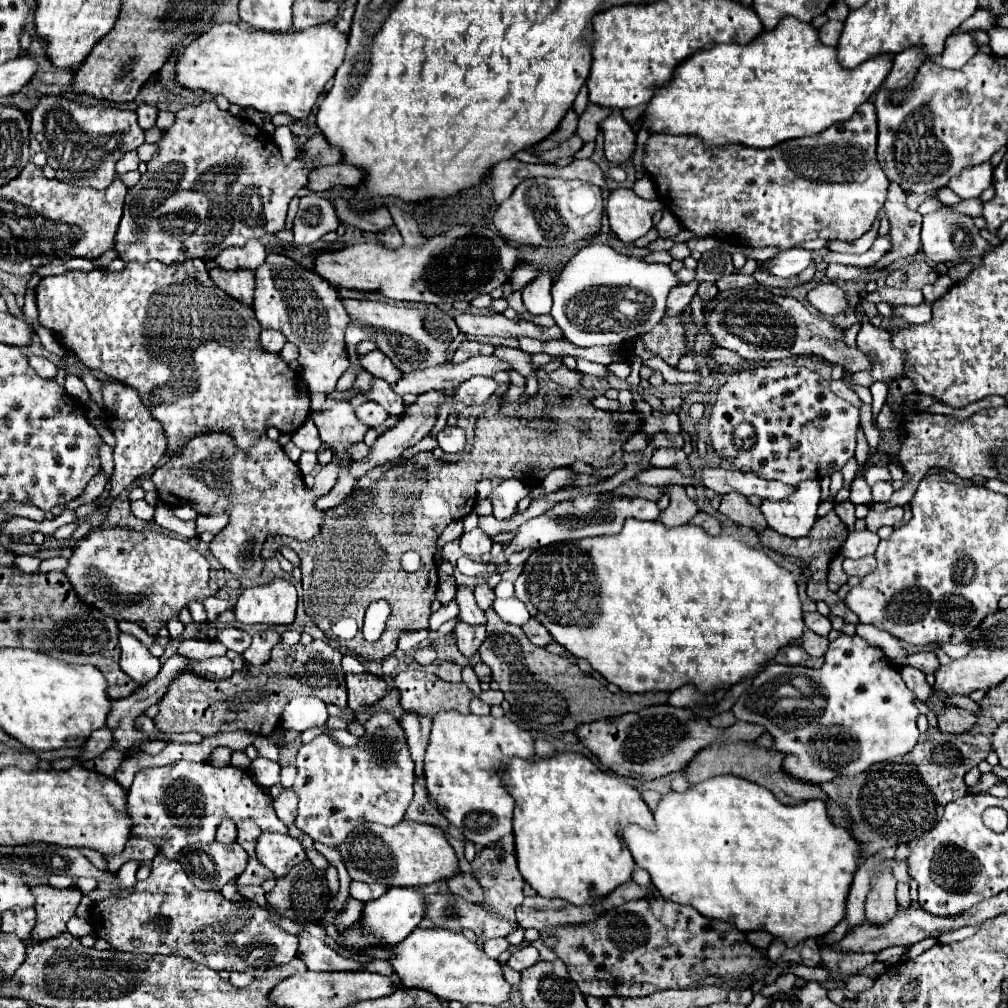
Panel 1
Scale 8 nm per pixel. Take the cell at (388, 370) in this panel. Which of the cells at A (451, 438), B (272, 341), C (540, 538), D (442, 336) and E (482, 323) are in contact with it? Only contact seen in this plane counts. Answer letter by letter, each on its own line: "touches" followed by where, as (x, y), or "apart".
A: apart
B: apart
C: apart
D: touches (390, 360)
E: apart

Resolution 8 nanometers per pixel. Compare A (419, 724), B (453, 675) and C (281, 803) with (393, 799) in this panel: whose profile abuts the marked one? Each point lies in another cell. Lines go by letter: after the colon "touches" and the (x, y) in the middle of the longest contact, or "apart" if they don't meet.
A: touches (407, 747)
B: apart
C: touches (297, 804)

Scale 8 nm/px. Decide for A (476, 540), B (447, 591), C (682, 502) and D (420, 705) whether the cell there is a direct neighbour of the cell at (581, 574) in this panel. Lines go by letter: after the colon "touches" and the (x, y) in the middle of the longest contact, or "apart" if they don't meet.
A: apart
B: apart
C: touches (668, 526)
D: apart

